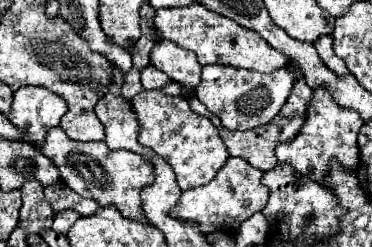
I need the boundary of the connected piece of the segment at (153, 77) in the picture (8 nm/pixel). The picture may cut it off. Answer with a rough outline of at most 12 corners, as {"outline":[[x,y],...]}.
{"outline":[[144,68],[142,86],[144,88],[164,88],[172,78],[164,72]]}

